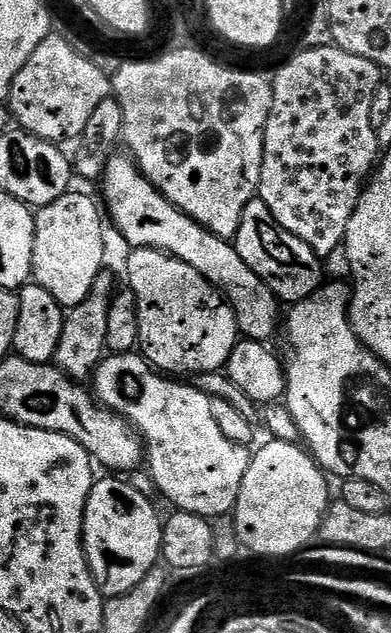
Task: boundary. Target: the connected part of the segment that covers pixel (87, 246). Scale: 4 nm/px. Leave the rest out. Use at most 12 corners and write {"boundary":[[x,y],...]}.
{"boundary":[[99,201],[37,209],[33,283],[66,310],[104,270]]}

